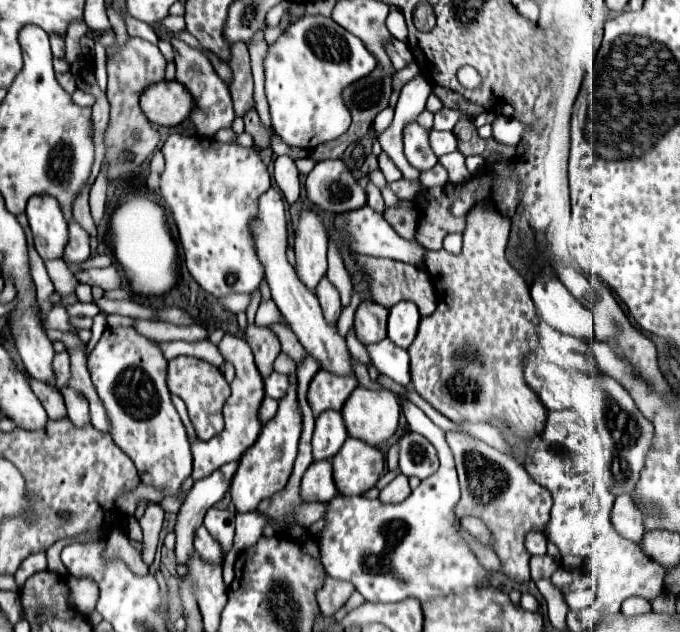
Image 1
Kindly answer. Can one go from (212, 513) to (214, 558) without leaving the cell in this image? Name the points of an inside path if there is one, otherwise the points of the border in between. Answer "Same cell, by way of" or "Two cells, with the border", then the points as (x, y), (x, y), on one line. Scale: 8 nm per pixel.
Two cells, with the border (202, 527), (205, 527), (209, 531), (209, 534), (211, 534), (211, 536), (215, 538), (215, 540), (218, 540), (221, 543), (224, 553), (226, 553)

